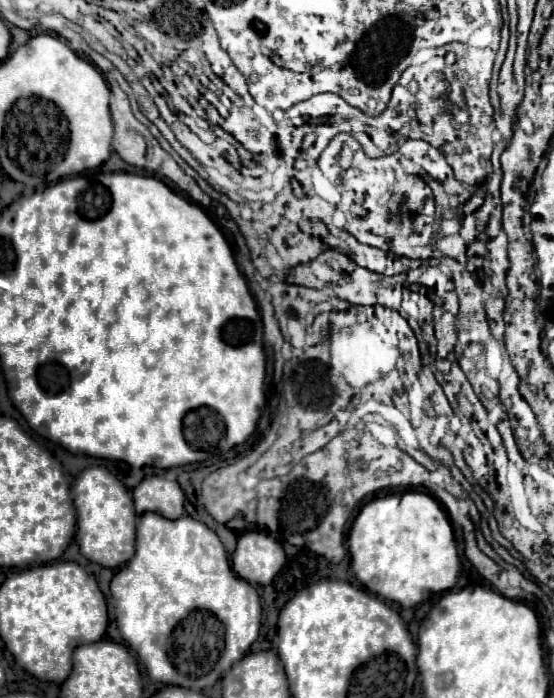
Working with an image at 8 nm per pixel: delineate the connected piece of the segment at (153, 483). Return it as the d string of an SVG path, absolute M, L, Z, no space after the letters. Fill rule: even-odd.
M161 476L145 478L133 490L135 510L137 514L143 512L157 512L165 518L181 518L185 514L185 494L175 480L167 480Z

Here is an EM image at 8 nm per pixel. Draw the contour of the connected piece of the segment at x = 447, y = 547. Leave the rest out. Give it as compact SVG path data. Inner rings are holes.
M423 492L373 498L363 506L349 532L351 566L357 580L373 594L411 608L429 594L451 590L459 576L453 528L439 502Z

